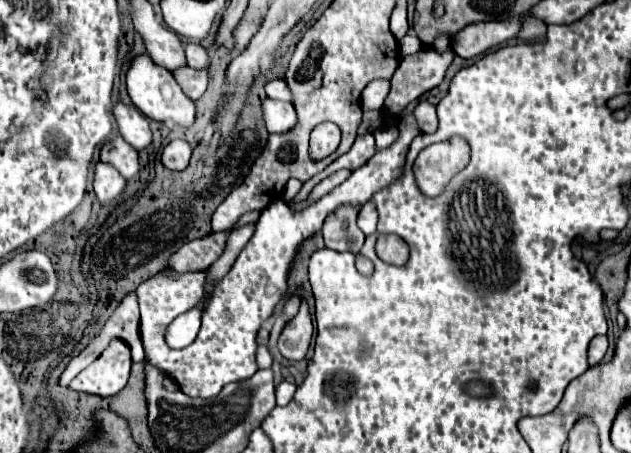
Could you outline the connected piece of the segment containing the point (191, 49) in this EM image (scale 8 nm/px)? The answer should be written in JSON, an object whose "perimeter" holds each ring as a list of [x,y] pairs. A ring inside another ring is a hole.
{"perimeter":[[[195,42],[185,44],[185,58],[187,58],[187,66],[191,66],[191,68],[205,68],[209,64],[209,56],[207,56],[205,48]]]}

